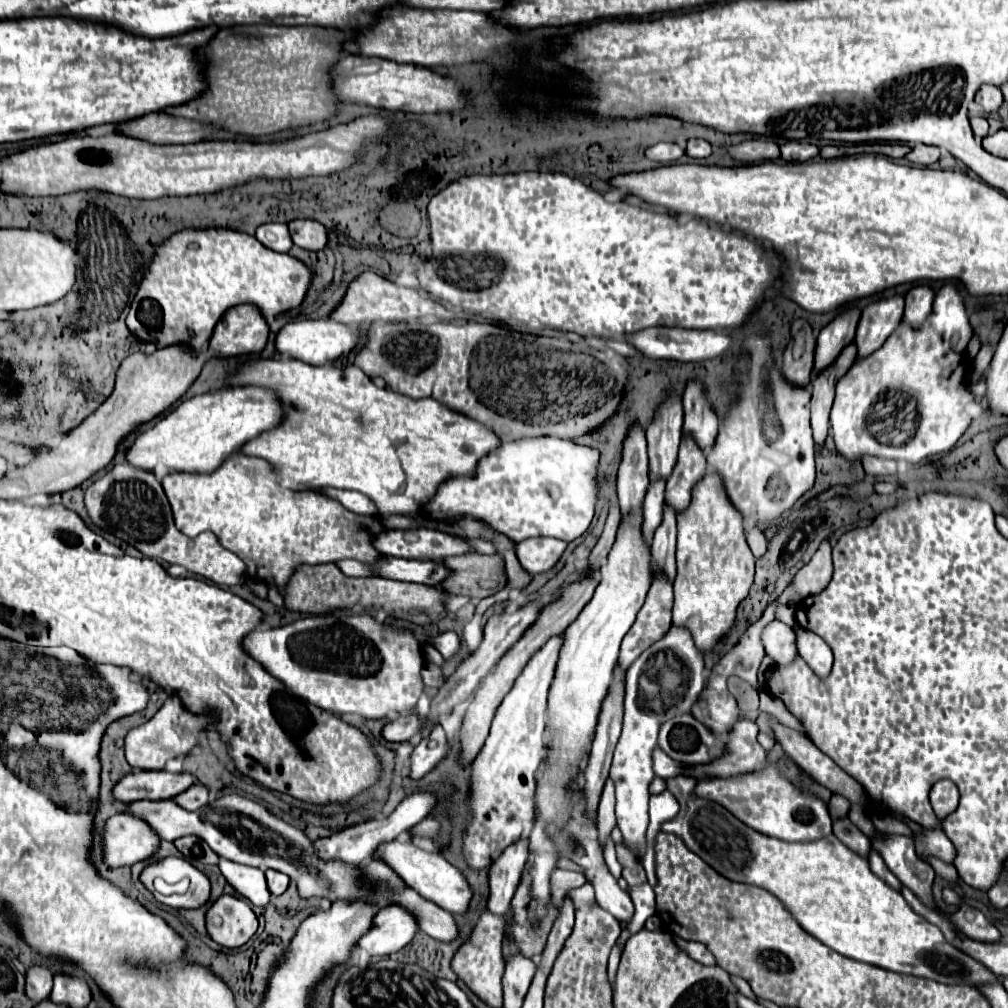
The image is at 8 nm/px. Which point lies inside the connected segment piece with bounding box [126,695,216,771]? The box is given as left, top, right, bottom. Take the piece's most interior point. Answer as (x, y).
(173, 731)

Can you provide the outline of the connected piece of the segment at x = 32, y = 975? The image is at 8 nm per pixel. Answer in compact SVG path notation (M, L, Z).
M30 967L26 973L26 989L24 989L28 999L36 1005L50 995L50 989L52 989L52 973L44 967Z

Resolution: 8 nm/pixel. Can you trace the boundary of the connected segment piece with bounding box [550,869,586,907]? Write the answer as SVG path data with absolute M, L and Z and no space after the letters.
M556 869L556 873L552 873L552 903L550 905L560 907L560 901L564 901L564 893L568 893L584 883L586 883L586 877L582 873Z

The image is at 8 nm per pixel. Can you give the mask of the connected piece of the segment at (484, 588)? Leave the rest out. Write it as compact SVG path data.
M466 553L464 557L448 557L438 561L450 569L450 575L438 585L448 595L466 595L472 599L484 599L500 589L506 587L506 573L504 573L504 559L500 555L480 555L480 553Z

